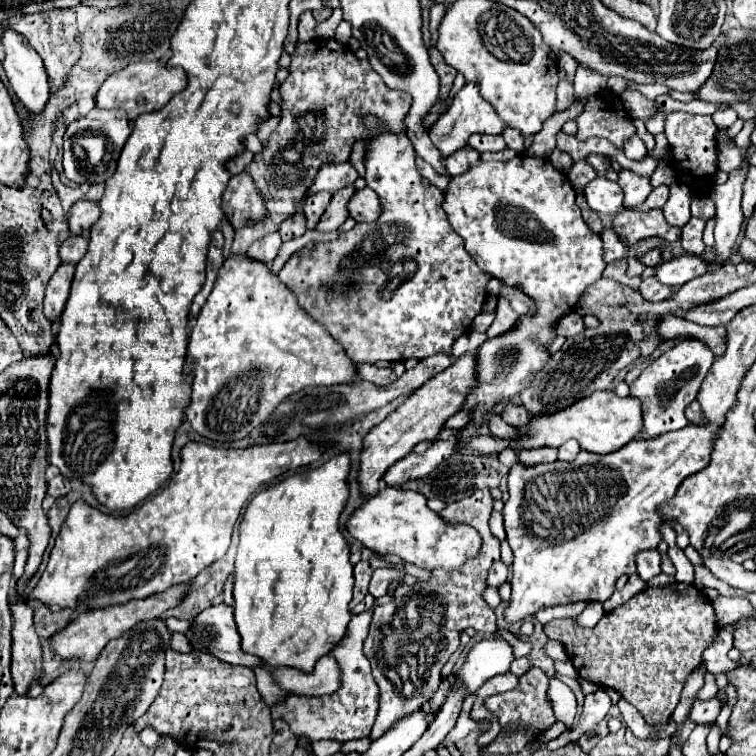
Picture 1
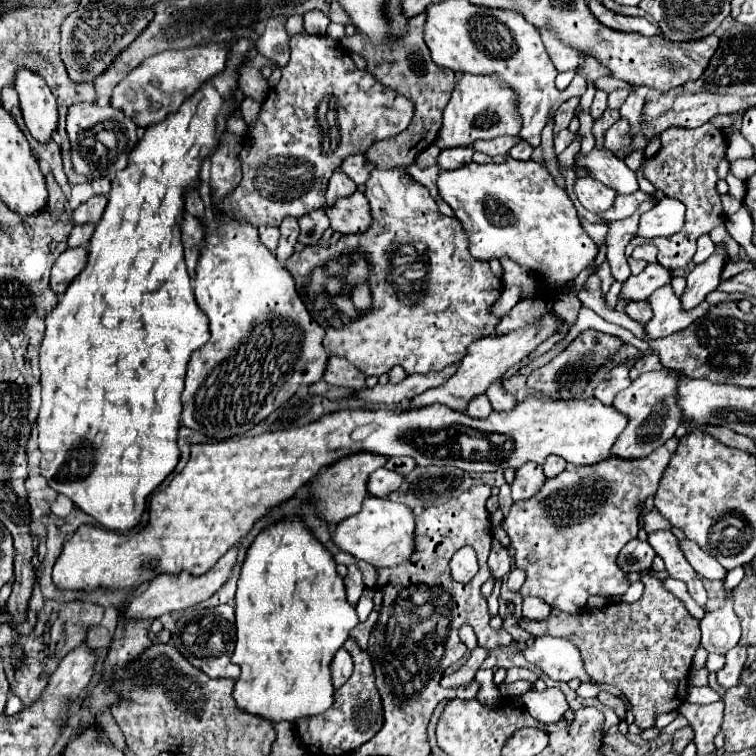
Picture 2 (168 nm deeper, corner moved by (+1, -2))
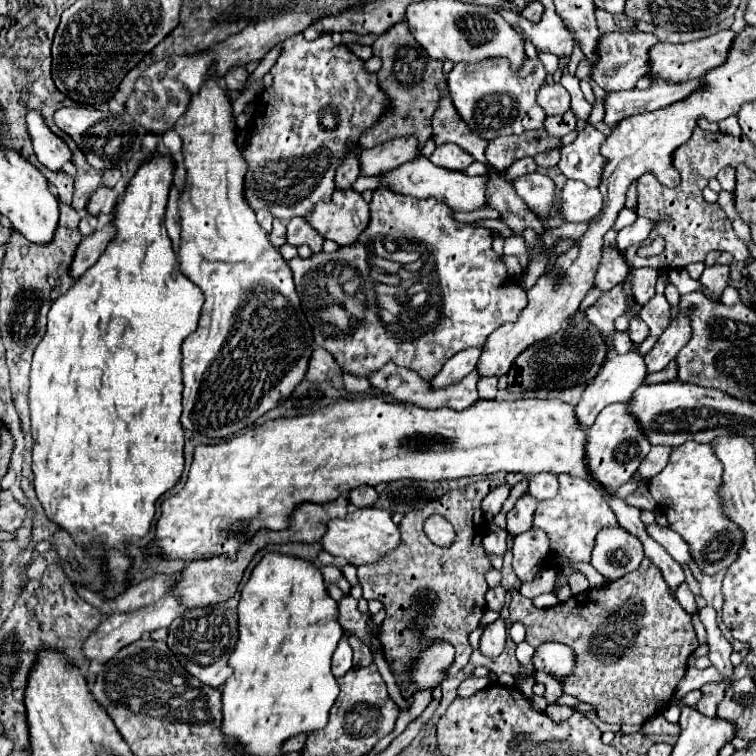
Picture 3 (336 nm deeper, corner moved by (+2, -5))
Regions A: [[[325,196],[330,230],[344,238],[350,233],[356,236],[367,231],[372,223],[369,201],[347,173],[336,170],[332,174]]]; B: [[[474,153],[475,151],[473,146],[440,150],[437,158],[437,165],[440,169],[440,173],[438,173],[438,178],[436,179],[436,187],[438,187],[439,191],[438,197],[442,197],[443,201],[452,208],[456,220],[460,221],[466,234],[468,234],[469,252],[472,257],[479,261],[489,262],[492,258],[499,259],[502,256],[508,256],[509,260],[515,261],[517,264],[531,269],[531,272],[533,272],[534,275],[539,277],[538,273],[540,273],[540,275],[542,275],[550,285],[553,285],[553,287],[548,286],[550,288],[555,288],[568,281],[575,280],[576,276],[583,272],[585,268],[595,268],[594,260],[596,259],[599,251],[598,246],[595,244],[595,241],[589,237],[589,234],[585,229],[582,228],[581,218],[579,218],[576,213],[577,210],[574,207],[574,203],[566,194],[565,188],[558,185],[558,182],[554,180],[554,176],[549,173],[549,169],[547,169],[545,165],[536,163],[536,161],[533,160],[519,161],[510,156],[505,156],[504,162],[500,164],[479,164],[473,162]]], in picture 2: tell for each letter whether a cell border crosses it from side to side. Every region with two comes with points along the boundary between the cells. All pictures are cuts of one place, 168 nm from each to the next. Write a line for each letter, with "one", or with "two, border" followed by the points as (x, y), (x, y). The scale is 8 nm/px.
A: two, border (356, 189), (351, 194), (341, 197), (333, 204), (327, 206)
B: two, border (473, 162), (463, 164), (455, 169), (440, 169)

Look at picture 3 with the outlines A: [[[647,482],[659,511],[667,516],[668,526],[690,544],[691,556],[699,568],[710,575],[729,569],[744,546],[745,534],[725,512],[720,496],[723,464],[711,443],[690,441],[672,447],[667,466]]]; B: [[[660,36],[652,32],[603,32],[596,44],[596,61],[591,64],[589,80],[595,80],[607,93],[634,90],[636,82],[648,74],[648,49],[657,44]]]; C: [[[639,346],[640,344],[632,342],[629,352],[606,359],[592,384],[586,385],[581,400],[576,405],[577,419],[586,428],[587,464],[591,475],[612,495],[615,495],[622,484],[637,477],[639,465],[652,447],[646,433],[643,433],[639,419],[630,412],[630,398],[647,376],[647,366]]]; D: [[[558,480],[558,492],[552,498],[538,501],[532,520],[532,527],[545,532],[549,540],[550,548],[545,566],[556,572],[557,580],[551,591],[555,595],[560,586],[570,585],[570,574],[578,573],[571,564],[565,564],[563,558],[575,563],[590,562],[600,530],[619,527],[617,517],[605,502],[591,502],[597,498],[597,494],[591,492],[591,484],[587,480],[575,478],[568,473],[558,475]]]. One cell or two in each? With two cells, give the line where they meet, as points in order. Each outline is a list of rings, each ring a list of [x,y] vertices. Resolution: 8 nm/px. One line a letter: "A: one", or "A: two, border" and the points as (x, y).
A: one
B: one
C: two, border (629, 401), (623, 400), (609, 403), (596, 416), (588, 429)
D: one

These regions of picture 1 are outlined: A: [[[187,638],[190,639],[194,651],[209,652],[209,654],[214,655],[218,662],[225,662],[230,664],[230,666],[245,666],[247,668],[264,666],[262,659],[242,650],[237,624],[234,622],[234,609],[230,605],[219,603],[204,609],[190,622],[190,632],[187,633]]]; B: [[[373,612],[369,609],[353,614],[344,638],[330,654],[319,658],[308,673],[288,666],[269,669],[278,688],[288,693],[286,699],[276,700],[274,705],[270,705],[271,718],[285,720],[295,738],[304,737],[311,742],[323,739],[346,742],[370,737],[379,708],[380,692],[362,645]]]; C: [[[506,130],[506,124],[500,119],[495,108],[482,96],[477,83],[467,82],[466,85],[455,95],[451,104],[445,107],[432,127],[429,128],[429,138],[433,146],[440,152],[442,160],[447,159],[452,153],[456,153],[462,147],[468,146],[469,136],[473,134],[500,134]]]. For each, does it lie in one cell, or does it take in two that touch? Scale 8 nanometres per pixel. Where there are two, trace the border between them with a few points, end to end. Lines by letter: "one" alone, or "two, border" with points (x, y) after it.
A: one
B: two, border (331, 652), (339, 665), (339, 685), (335, 690), (315, 696), (288, 694)
C: one

